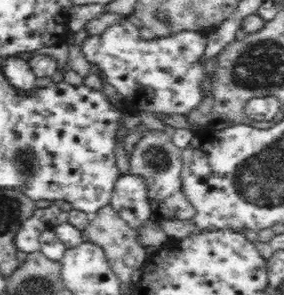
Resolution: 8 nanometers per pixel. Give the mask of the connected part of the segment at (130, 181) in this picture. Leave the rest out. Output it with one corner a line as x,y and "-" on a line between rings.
140,174
124,175
116,182
111,204
136,230
143,220
155,217
152,210
154,202
150,201
150,185

